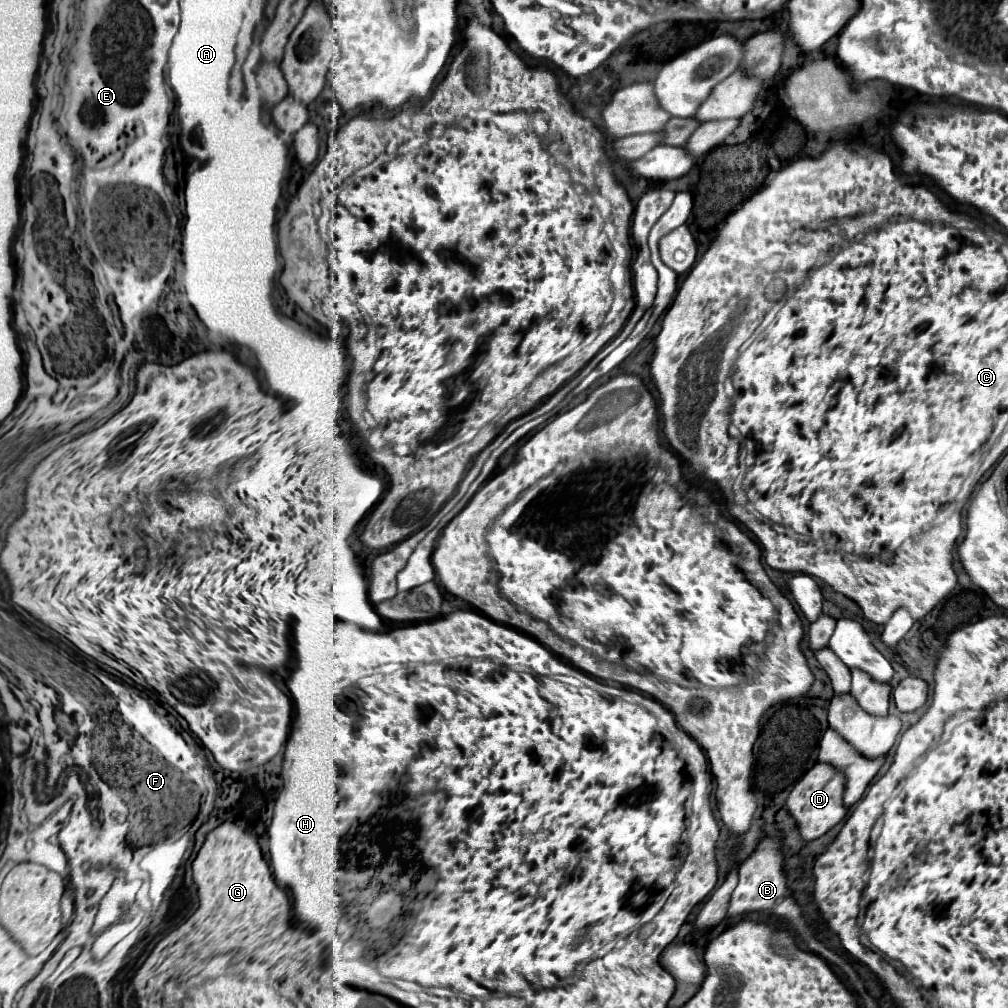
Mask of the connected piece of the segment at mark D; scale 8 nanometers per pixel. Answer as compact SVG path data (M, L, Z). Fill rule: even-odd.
M816 764L810 768L804 778L794 786L788 796L788 810L796 818L800 826L800 834L804 840L814 840L834 828L840 820L846 818L850 808L844 808L844 776L836 772L836 768L828 768L828 764Z

